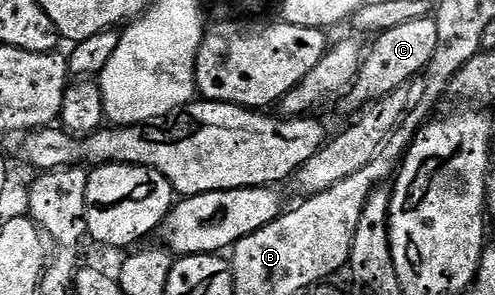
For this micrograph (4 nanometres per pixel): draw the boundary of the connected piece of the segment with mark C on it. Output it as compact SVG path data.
M427 16L408 20L408 24L396 24L396 28L388 28L383 34L373 39L374 47L365 51L362 67L354 85L348 91L348 98L361 104L377 102L386 98L401 86L413 83L414 78L423 73L430 62L432 52L436 52L436 24L434 18Z

